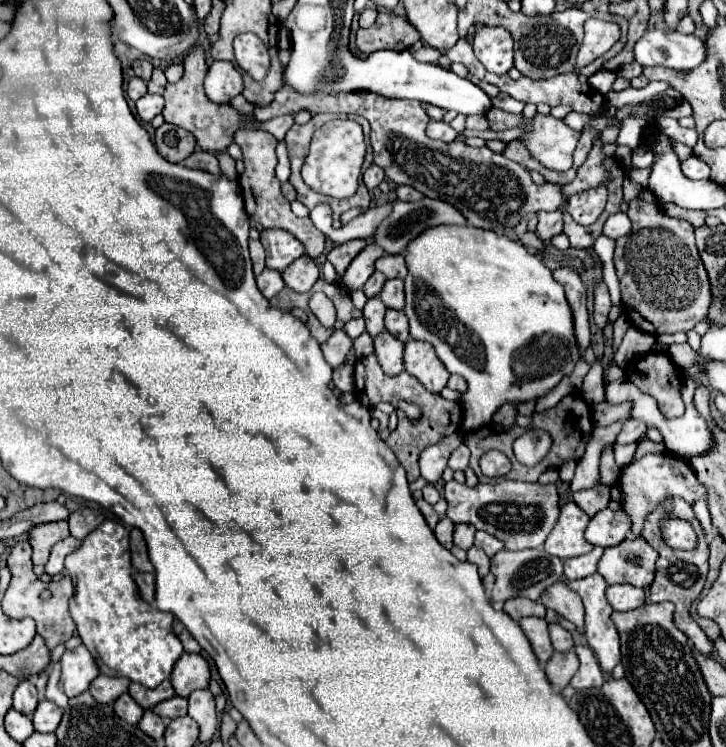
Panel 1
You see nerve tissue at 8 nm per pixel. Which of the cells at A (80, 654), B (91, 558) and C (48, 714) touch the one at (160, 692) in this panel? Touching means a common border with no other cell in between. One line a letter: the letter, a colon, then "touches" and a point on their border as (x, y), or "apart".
A: apart
B: touches (148, 687)
C: apart

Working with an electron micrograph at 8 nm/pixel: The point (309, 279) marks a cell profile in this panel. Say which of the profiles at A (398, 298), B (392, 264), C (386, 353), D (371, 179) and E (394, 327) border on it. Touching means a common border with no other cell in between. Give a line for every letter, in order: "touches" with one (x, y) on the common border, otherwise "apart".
A: apart
B: apart
C: apart
D: apart
E: apart

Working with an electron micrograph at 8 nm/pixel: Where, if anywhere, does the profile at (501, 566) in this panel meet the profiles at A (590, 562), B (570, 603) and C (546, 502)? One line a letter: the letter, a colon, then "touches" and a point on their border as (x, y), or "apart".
A: touches (563, 568)
B: touches (548, 589)
C: touches (522, 548)

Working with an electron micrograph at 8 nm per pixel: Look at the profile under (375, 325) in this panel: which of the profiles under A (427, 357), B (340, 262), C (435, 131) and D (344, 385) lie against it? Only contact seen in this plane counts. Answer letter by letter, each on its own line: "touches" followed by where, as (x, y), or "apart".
A: apart
B: apart
C: apart
D: apart

